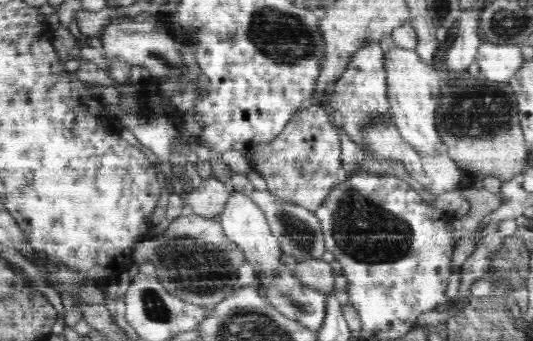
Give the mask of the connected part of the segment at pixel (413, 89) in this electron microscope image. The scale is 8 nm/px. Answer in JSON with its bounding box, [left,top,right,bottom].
[383,45,447,154]

